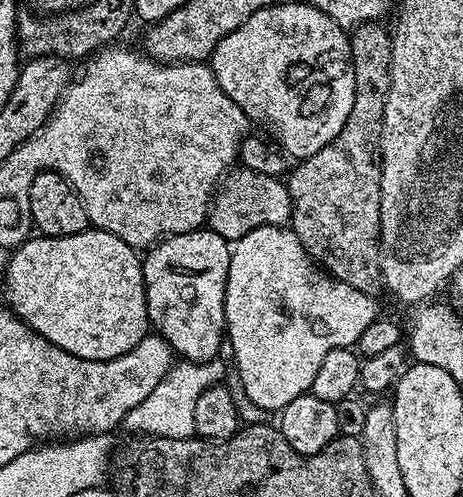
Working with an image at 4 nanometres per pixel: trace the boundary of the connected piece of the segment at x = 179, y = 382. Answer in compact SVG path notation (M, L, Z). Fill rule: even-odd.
M217 358L196 364L193 360L181 359L173 363L166 378L162 378L162 382L158 382L158 386L154 386L154 390L150 390L150 394L146 394L146 398L142 398L142 402L138 402L138 406L134 406L130 414L126 414L123 427L129 428L132 431L129 433L132 434L151 434L179 440L189 439L196 430L194 406L198 402L198 394L202 394L212 384L225 379L222 361L223 359Z

